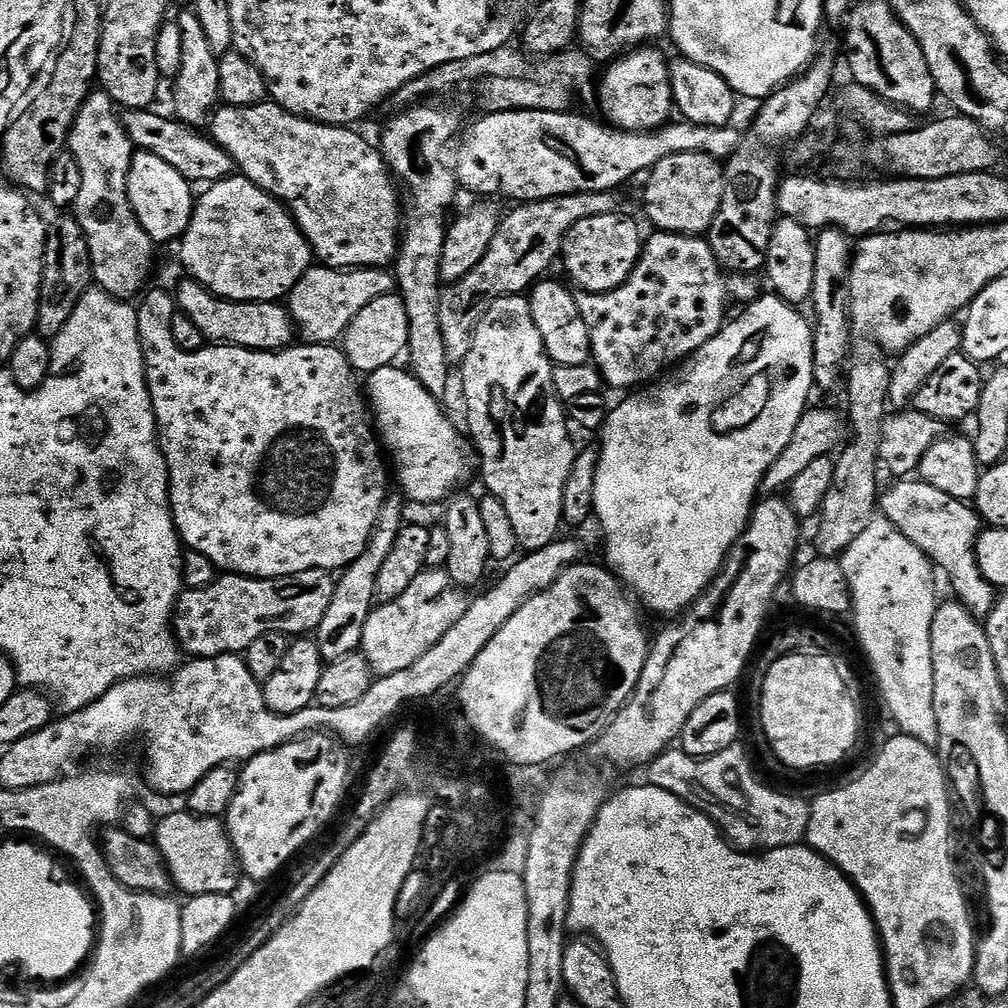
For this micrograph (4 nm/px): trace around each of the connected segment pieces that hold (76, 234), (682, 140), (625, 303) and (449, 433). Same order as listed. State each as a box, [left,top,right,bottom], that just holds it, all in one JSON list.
[[36,215,94,342],[454,111,742,202],[577,232,729,390],[366,366,474,503]]

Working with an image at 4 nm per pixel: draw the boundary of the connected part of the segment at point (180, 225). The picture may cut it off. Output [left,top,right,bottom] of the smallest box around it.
[128,151,194,245]

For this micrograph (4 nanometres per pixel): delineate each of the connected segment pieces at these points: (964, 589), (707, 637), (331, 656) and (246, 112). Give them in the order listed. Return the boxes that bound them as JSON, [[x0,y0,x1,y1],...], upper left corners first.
[[878,478,998,618],[594,494,801,766],[314,498,401,662],[210,102,402,270]]

